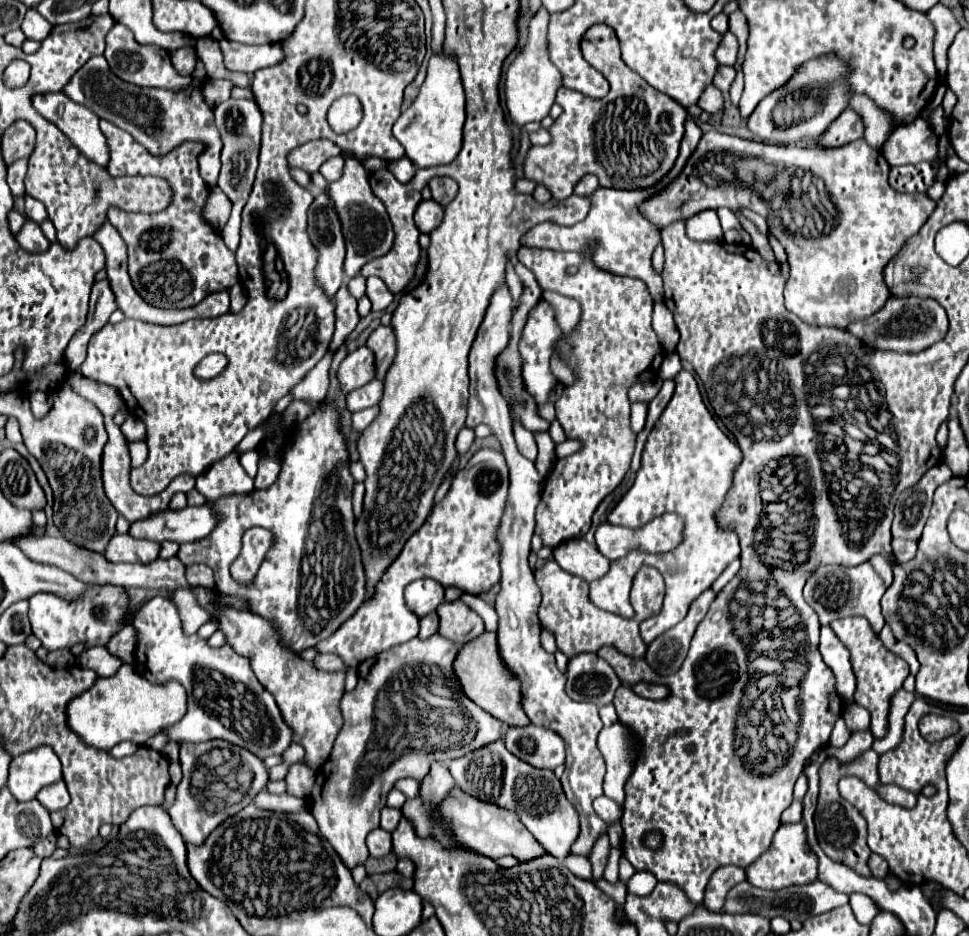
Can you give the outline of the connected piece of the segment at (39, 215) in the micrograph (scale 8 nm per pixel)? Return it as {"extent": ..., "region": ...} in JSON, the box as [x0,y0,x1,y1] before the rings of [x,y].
{"extent":[25,195,47,223],"region":[[[25,195],[25,215],[37,223],[41,223],[45,217],[47,217],[47,211],[45,211],[45,205],[29,195]]]}

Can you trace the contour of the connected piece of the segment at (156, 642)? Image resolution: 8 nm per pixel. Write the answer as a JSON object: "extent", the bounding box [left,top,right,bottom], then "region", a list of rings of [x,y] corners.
{"extent":[133,597,291,759],"region":[[[153,597],[141,607],[141,617],[133,625],[139,633],[137,663],[139,675],[153,685],[179,681],[187,691],[187,715],[163,733],[171,741],[213,741],[225,739],[245,747],[259,759],[281,755],[291,743],[291,729],[281,719],[273,695],[257,681],[249,661],[237,655],[229,645],[209,647],[197,635],[183,635],[177,607],[167,597]]]}

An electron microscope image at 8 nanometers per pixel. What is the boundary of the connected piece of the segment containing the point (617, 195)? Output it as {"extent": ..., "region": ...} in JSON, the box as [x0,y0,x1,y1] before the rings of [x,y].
{"extent":[521,187,663,300],"region":[[[599,187],[591,195],[591,211],[585,221],[581,221],[573,227],[539,223],[533,229],[529,229],[525,233],[525,237],[521,237],[521,245],[549,247],[549,249],[561,249],[561,251],[581,251],[587,247],[587,243],[595,241],[593,261],[597,267],[611,271],[615,275],[641,279],[647,285],[653,299],[659,300],[663,297],[663,280],[653,269],[651,253],[653,253],[657,241],[661,241],[661,237],[659,237],[659,231],[655,229],[655,225],[651,225],[637,213],[637,205],[647,197],[651,197],[649,189],[625,191],[625,189]]]}

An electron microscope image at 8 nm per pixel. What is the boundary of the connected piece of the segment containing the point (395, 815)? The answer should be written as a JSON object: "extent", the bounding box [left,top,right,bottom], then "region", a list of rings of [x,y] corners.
{"extent":[381,807,401,831],"region":[[[385,807],[385,809],[381,811],[381,827],[383,827],[385,831],[393,831],[393,829],[397,827],[399,819],[401,819],[401,811],[399,811],[399,809]]]}

